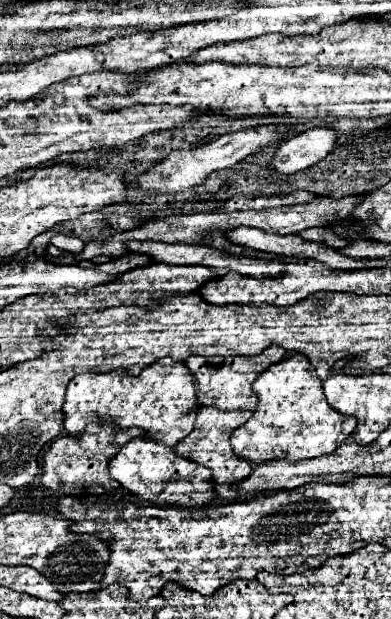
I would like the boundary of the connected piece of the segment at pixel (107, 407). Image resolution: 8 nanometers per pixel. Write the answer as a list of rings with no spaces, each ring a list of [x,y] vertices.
[[[159,359],[145,367],[137,377],[111,373],[81,373],[71,379],[65,395],[65,431],[71,437],[83,435],[89,423],[109,423],[119,429],[141,427],[157,443],[175,447],[185,435],[193,431],[197,395],[195,379],[189,369],[173,359]]]

